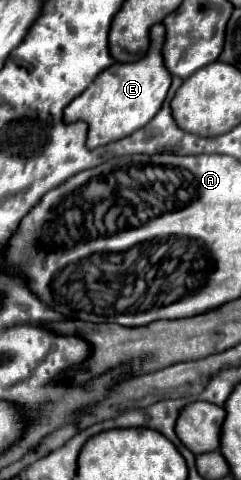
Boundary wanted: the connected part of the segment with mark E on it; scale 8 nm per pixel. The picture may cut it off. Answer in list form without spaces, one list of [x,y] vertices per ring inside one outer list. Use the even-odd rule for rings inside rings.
[[[154,24],[150,30],[150,48],[142,60],[112,64],[110,68],[100,72],[94,84],[88,86],[78,98],[74,98],[70,106],[64,110],[64,122],[84,120],[90,126],[86,140],[86,146],[90,150],[130,136],[156,116],[162,102],[166,100],[172,82],[172,76],[168,76],[168,70],[164,68],[164,56],[160,56],[162,46],[164,24]]]

